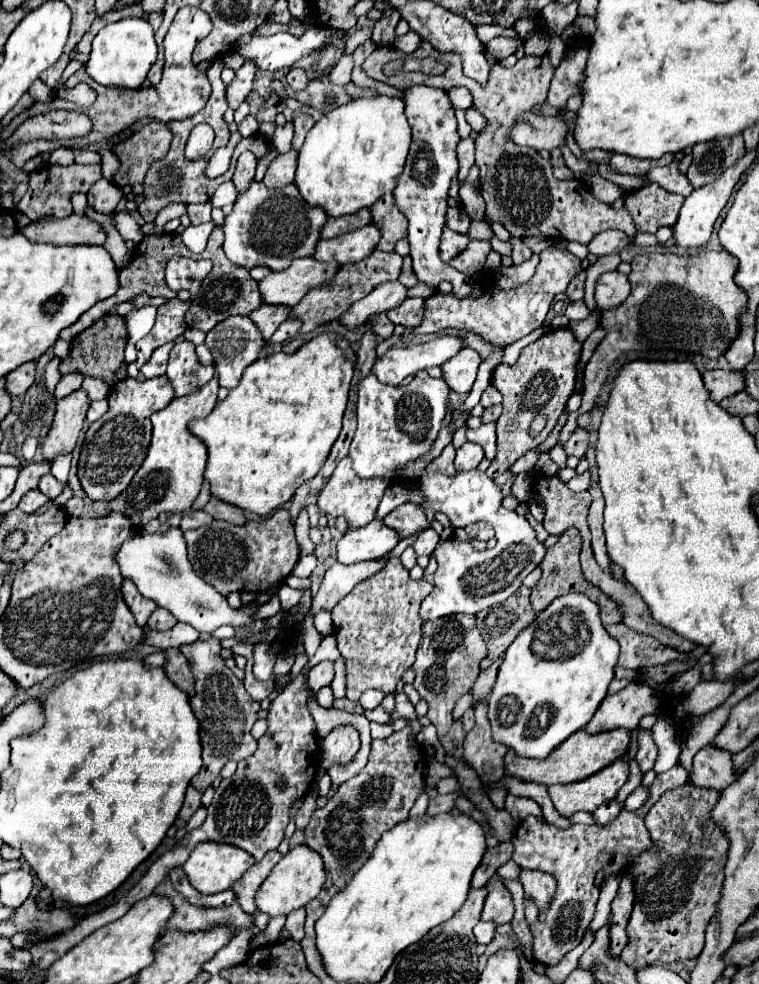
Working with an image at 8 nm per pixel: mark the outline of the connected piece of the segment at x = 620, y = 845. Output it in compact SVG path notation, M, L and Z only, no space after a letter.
M681 764L663 774L657 774L655 782L651 784L651 798L645 802L645 806L635 812L621 810L619 816L607 826L573 824L567 830L559 830L537 816L527 816L523 822L519 822L513 836L513 860L521 868L549 872L557 878L555 900L545 912L539 914L537 924L531 926L533 958L537 962L557 966L561 958L583 940L585 928L595 914L601 884L607 880L607 876L623 872L627 864L631 864L639 854L643 854L643 850L651 848L651 836L643 824L643 816L651 810L651 806L661 798L663 792L677 788L687 780L689 774Z

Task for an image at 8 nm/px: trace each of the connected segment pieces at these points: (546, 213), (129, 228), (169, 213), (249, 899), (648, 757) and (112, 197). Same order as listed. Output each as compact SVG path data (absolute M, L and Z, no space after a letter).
M379 46L365 62L363 70L369 78L385 82L395 88L409 88L415 84L427 84L435 88L455 88L465 86L473 94L473 108L483 112L489 120L489 126L479 132L475 140L475 162L481 168L481 196L487 202L485 218L489 222L499 222L507 228L507 232L515 238L523 236L545 236L551 240L575 240L581 244L589 244L593 236L603 230L621 230L631 238L637 234L631 216L625 210L613 210L611 206L599 202L589 194L589 190L579 180L557 180L553 176L553 168L547 160L539 156L537 150L527 146L517 146L507 132L511 124L519 120L523 112L533 110L535 104L543 104L547 98L549 82L553 78L555 66L549 60L549 54L543 56L523 56L513 68L503 68L497 60L491 62L491 78L487 86L467 78L461 70L459 56L445 54L445 74L441 76L425 76L421 72L411 72L409 76L385 76L383 66L391 60L399 58L393 48Z
M115 213L115 220L116 228L125 241L131 240L135 243L141 242L144 234L141 232L139 224L129 213Z
M173 203L162 209L154 220L153 224L159 233L163 233L164 224L173 218L180 218L187 211L187 206L184 204Z
M271 850L267 852L267 856L261 860L261 862L255 862L247 874L243 878L239 878L235 884L233 884L233 890L239 898L239 904L243 908L243 912L247 914L253 914L257 910L257 904L255 904L255 892L261 888L263 880L269 876L269 872L273 870L273 866L283 858L283 854L279 850Z
M639 728L639 732L637 732L637 744L639 744L639 750L635 754L635 760L639 762L639 768L643 772L647 772L647 770L653 768L655 758L657 758L657 744L653 740L651 730Z
M101 178L99 182L93 184L93 188L87 192L89 198L89 206L97 212L103 214L113 214L115 206L119 204L119 200L123 198L121 188L115 182L109 182L105 178Z

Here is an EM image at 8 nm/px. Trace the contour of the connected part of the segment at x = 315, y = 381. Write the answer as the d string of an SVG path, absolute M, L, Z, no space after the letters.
M321 332L293 354L271 352L261 356L245 368L239 386L229 390L229 396L219 402L209 416L191 420L191 432L195 432L209 450L205 478L211 482L213 496L259 516L267 516L285 504L295 494L297 486L319 472L341 432L355 372L355 364L341 352L339 342L341 336L337 332Z

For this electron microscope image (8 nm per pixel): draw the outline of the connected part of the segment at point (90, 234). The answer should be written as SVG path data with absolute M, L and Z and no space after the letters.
M71 214L67 218L43 216L20 230L31 242L49 242L53 246L65 244L97 244L105 242L105 232L87 216Z

